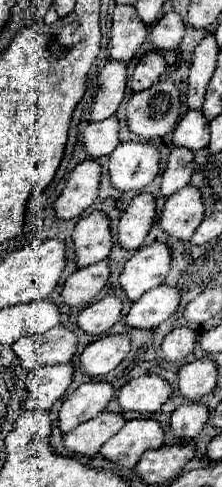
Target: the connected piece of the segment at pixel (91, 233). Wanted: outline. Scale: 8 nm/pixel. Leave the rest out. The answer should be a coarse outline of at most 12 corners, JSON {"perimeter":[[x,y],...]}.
{"perimeter":[[82,217],[72,239],[78,269],[102,261],[114,245],[110,217]]}

